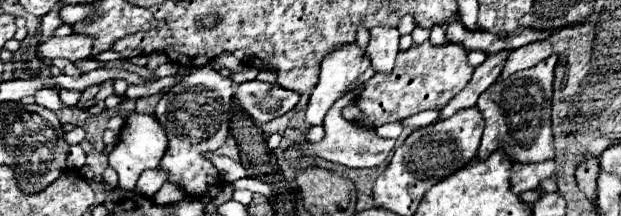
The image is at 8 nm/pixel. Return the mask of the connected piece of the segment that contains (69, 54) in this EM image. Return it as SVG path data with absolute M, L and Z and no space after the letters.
M72 33L66 37L52 37L46 43L40 45L38 53L44 59L54 59L54 57L64 57L68 61L78 61L86 59L92 49L92 37L84 37L82 33Z

